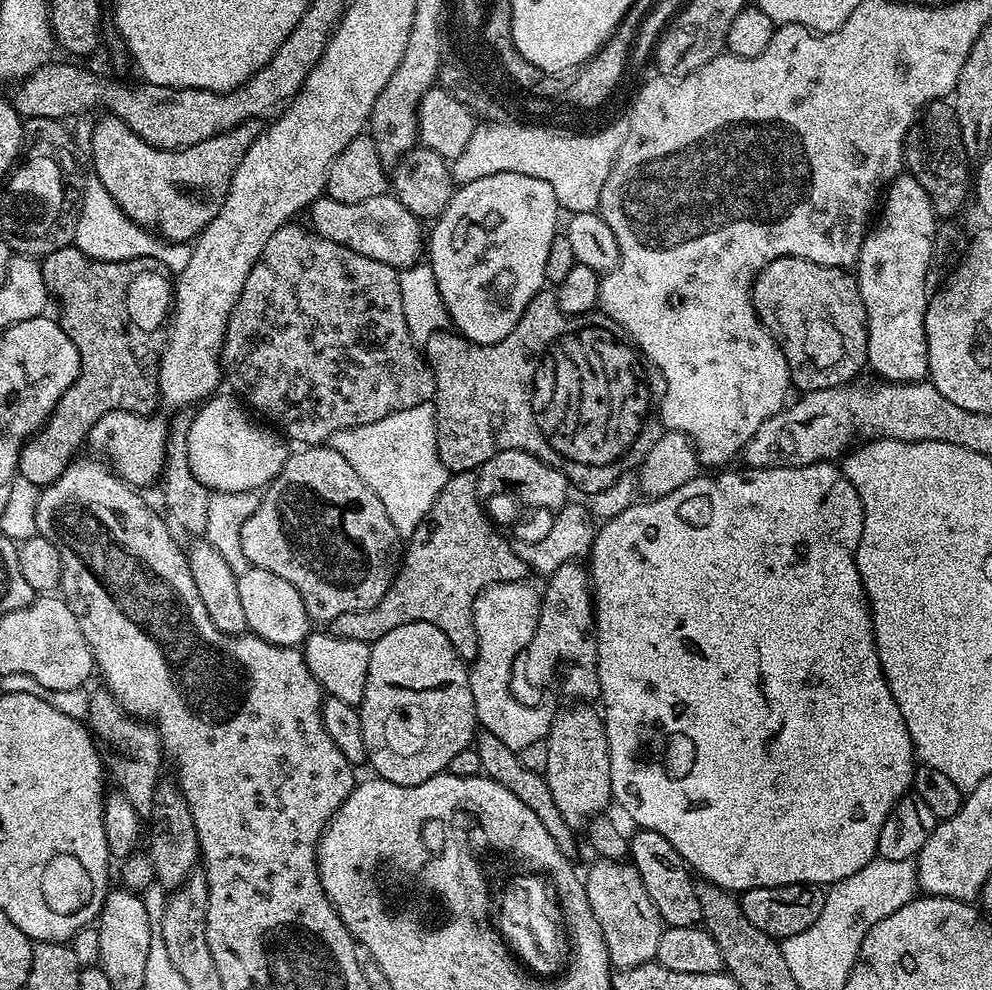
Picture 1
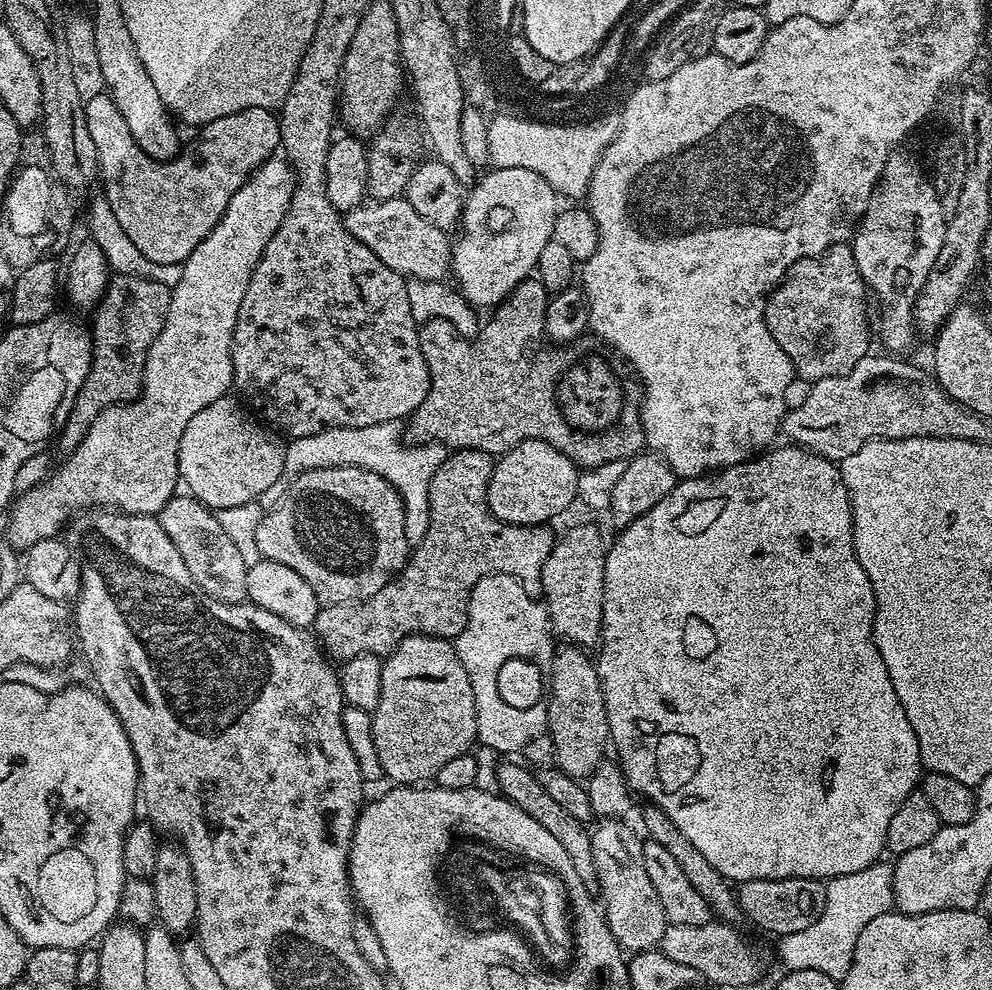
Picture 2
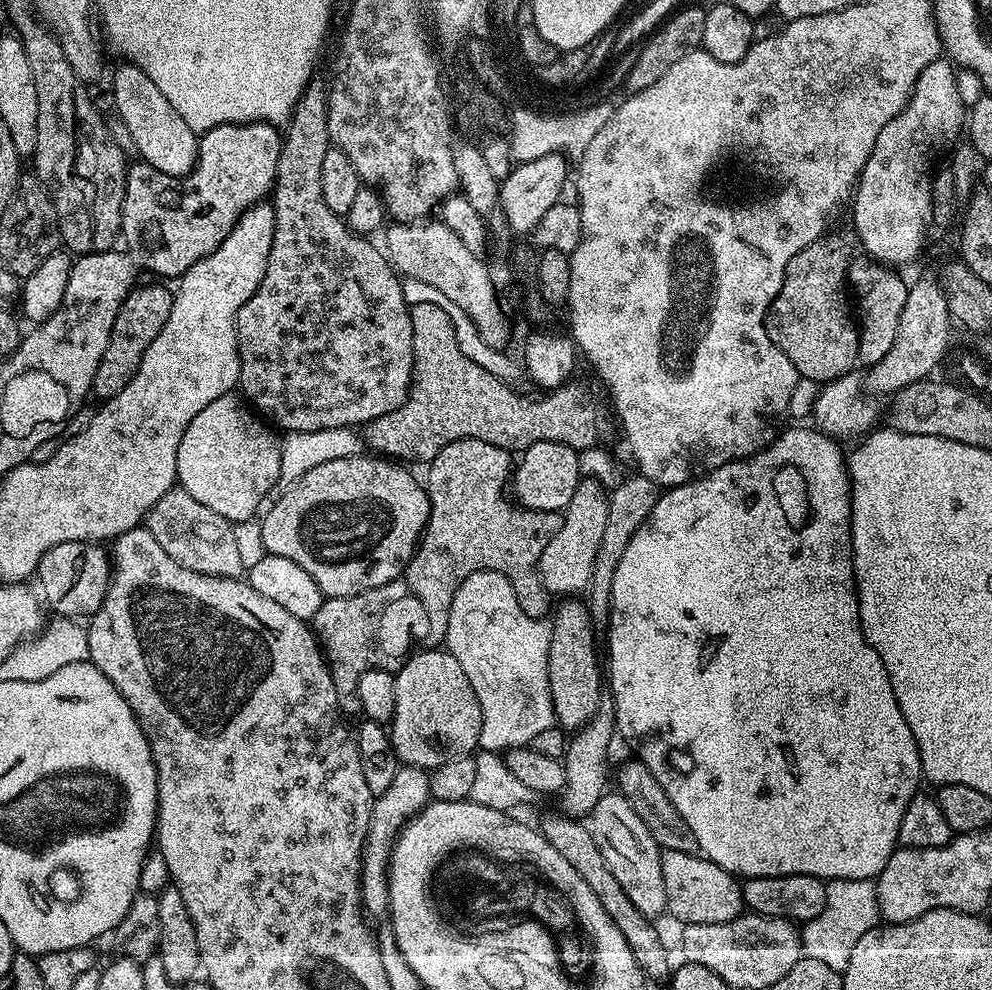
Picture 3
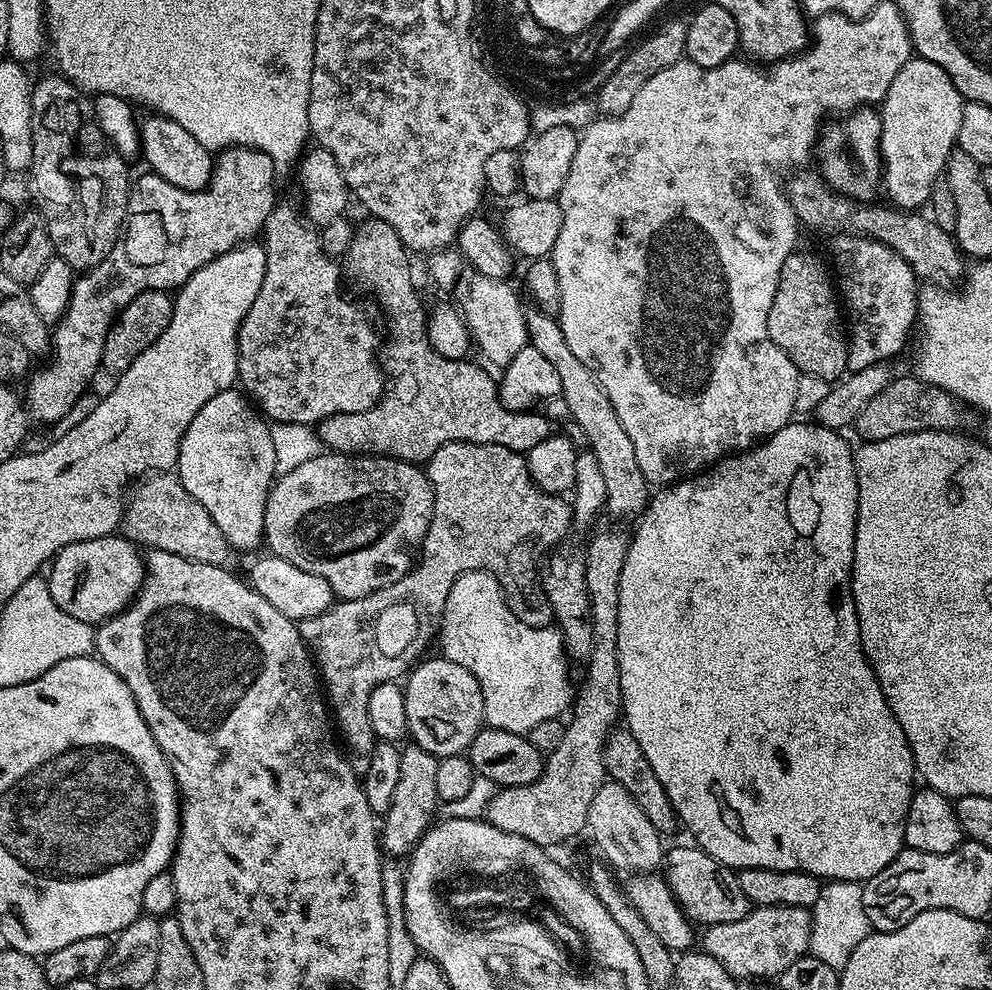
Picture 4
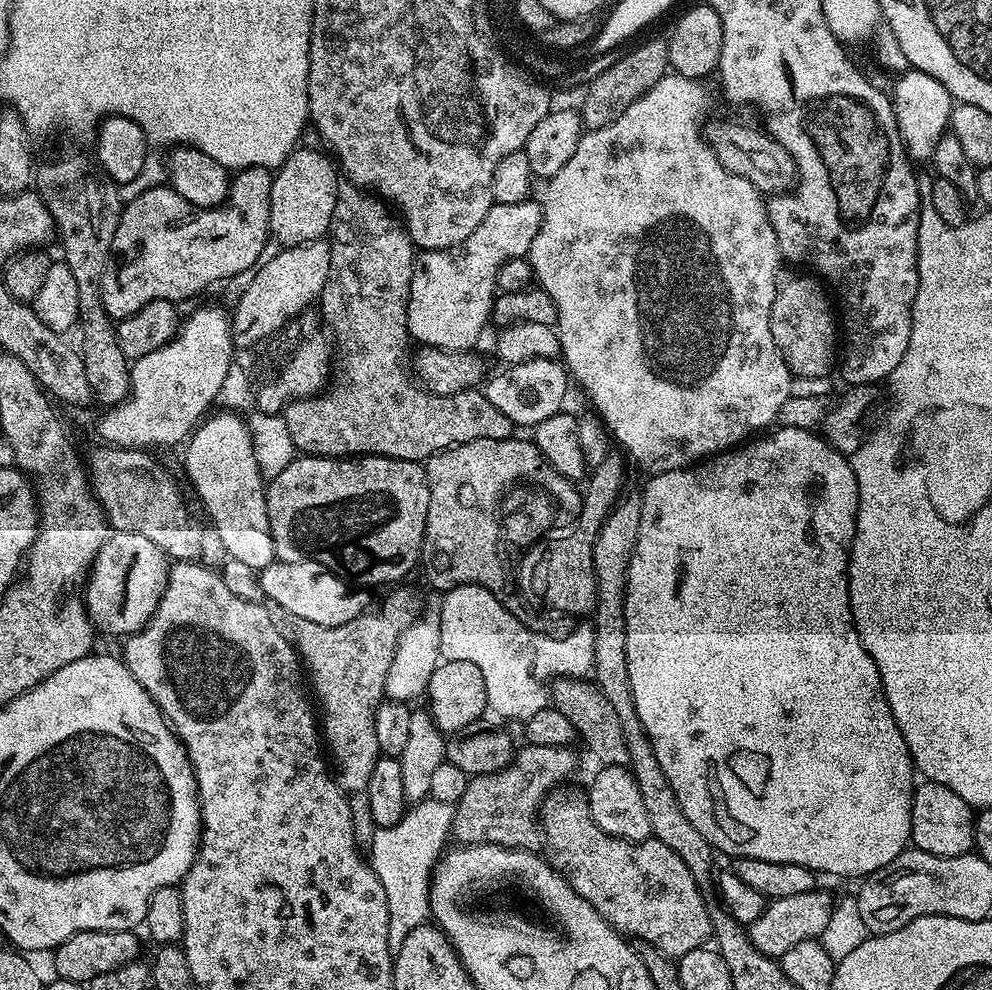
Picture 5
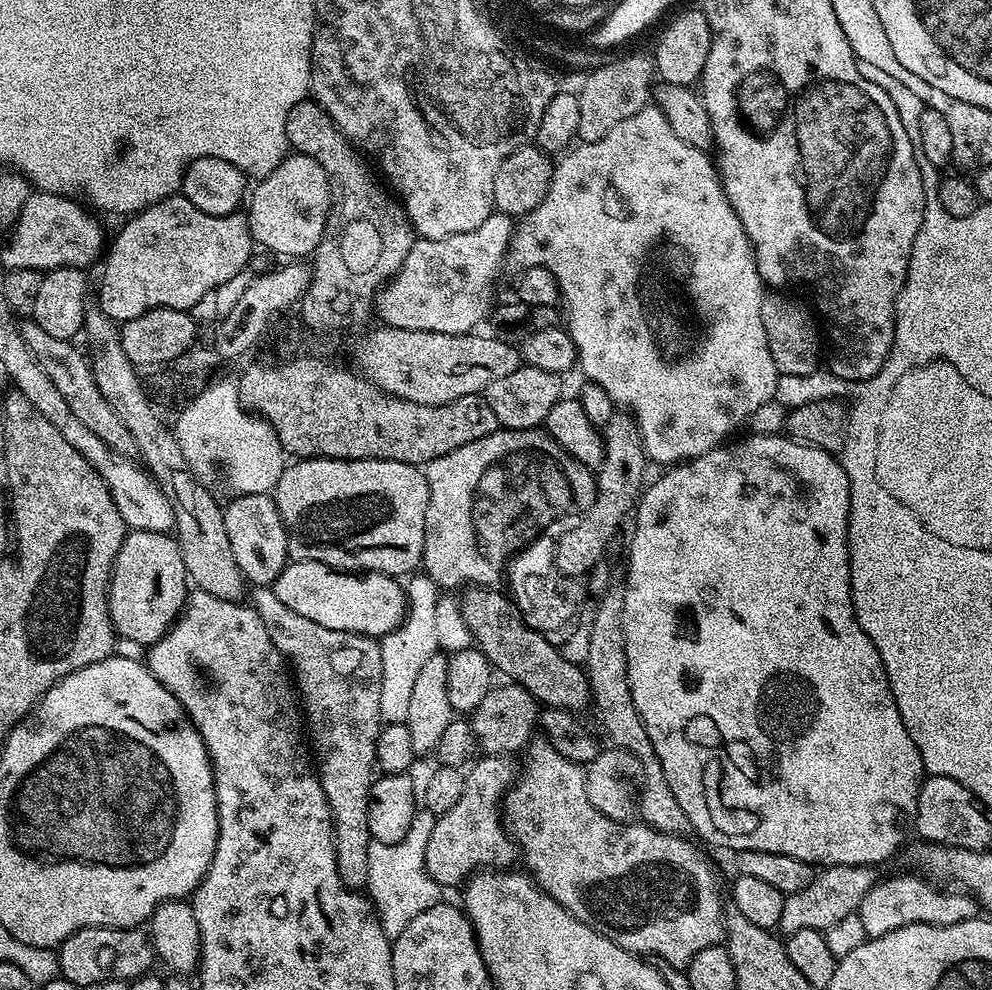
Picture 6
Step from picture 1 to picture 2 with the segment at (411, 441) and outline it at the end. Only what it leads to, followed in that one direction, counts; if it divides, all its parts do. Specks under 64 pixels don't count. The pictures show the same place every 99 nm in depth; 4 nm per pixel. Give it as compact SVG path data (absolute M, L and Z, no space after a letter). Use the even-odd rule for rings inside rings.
M395 420L382 422L378 426L327 428L318 434L293 436L287 442L289 444L284 448L284 465L278 482L274 482L274 486L260 495L259 504L265 510L275 508L286 494L288 485L304 472L319 468L365 468L386 478L386 482L390 482L390 486L394 486L402 498L409 545L418 545L422 538L426 538L426 530L430 530L430 482L434 474L438 474L438 466L442 466L449 454L449 449L443 444L409 443L402 435L401 425Z

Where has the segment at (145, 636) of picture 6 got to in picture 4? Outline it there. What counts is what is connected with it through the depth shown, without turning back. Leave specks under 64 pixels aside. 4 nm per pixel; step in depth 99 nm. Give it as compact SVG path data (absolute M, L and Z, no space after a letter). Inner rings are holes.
M123 534L67 544L56 553L47 569L50 598L54 598L66 614L78 618L78 622L93 626L103 624L123 612L140 595L146 575L146 560L140 552L141 549Z

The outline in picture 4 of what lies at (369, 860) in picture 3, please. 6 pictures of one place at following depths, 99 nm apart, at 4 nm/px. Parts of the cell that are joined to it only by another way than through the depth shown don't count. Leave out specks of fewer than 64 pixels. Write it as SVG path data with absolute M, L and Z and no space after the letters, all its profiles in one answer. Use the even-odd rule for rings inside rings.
M409 743L407 747L408 749L405 747L400 753L402 767L398 769L398 787L394 789L394 802L390 806L390 810L383 813L382 831L378 836L380 847L387 855L389 852L392 856L402 855L401 857L407 855L415 847L420 837L428 831L433 823L432 815L438 812L438 777L435 775L438 770L438 759L414 743Z

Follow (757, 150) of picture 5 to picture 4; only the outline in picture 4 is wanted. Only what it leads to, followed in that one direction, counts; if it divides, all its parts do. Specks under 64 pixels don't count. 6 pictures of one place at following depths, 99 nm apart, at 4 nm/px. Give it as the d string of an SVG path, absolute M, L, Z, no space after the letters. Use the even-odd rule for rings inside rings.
M796 170L791 173L792 181L786 184L786 195L796 212L797 221L816 232L840 232L849 236L871 236L889 244L895 252L902 254L912 265L914 274L924 282L959 281L966 272L965 257L956 243L953 233L939 228L924 214L907 214L895 207L872 208L871 203L857 202L832 191L824 183L819 171Z

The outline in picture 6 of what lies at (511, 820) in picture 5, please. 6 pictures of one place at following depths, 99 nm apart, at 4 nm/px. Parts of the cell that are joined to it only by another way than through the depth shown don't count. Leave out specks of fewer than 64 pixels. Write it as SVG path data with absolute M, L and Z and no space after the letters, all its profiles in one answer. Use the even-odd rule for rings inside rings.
M508 754L481 755L464 772L462 798L458 806L453 806L446 814L436 817L434 830L430 833L430 842L426 842L424 863L424 868L430 874L430 878L434 878L436 884L460 886L473 872L508 870L515 865L512 863L515 860L517 863L521 857L520 848L508 835L502 819L502 801L508 795L508 789L518 779L518 764L512 760L515 759Z

